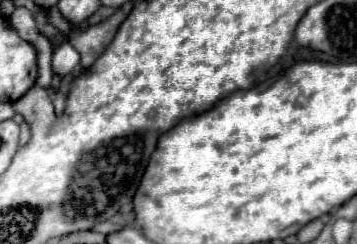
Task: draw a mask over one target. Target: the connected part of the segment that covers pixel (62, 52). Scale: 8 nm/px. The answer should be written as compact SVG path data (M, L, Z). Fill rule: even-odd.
M59 41L53 47L53 71L59 77L65 77L69 73L73 73L79 67L79 53L67 43L67 41Z

